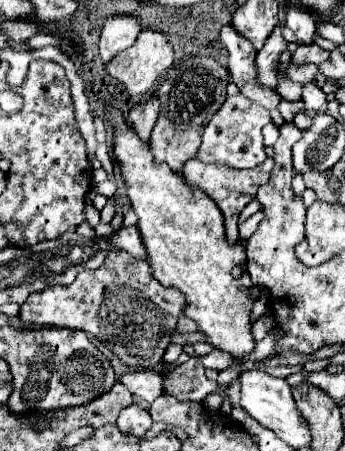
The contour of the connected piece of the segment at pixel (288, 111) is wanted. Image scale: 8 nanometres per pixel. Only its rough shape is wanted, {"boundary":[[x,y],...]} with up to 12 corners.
{"boundary":[[282,99],[278,110],[285,122],[292,122],[297,112],[304,112],[302,99],[293,102]]}

